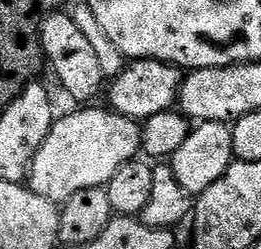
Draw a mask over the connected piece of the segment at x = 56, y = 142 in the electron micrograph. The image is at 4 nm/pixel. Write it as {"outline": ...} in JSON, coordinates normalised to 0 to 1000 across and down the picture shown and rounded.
{"outline":[[[295,434],[284,458],[238,474],[230,462],[180,562],[165,562],[165,594],[149,594],[103,719],[111,759],[149,787],[241,819],[287,771],[318,771],[318,755],[406,751],[448,679],[544,614],[529,494],[414,434],[341,438],[356,434]]]}

